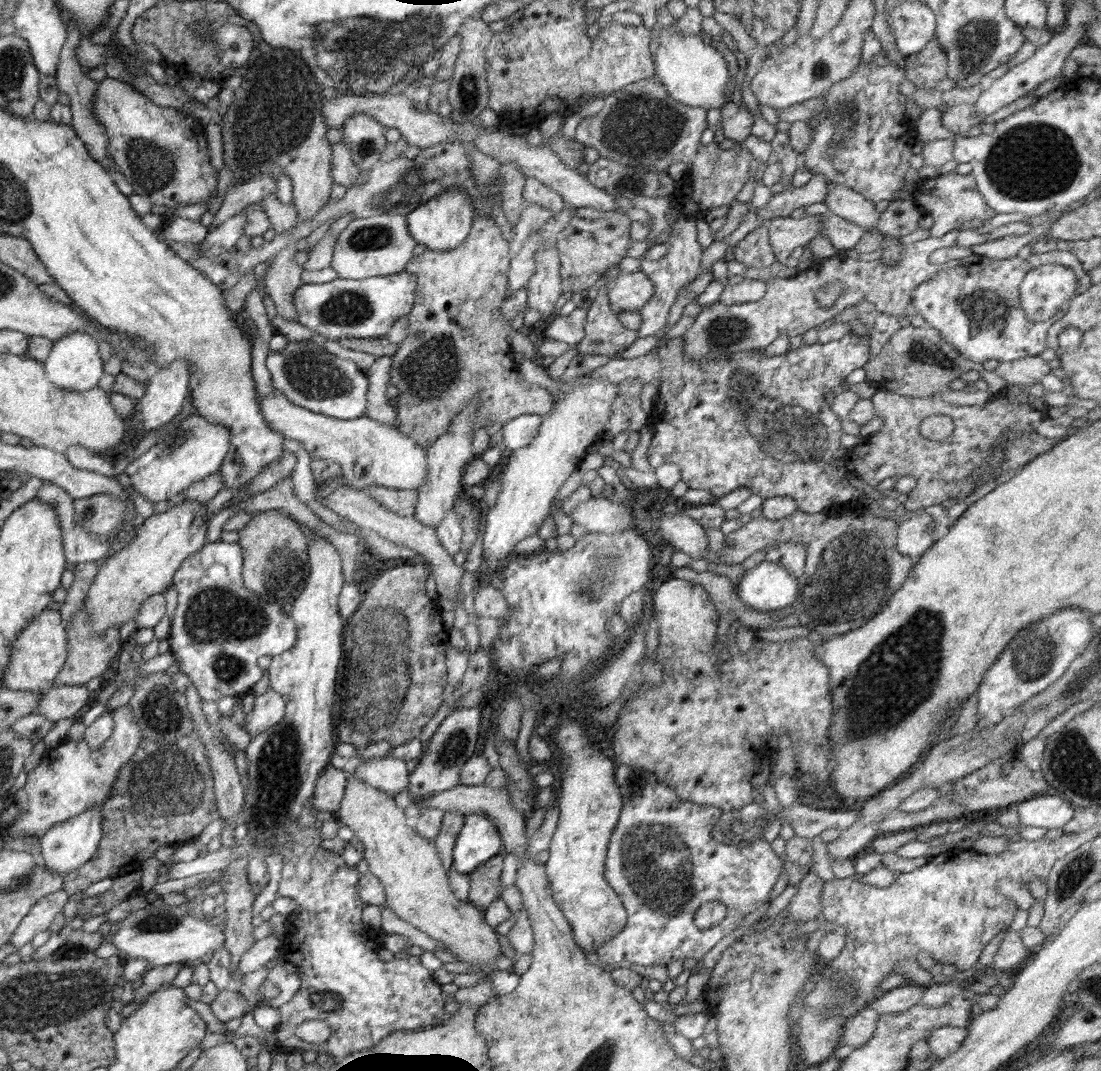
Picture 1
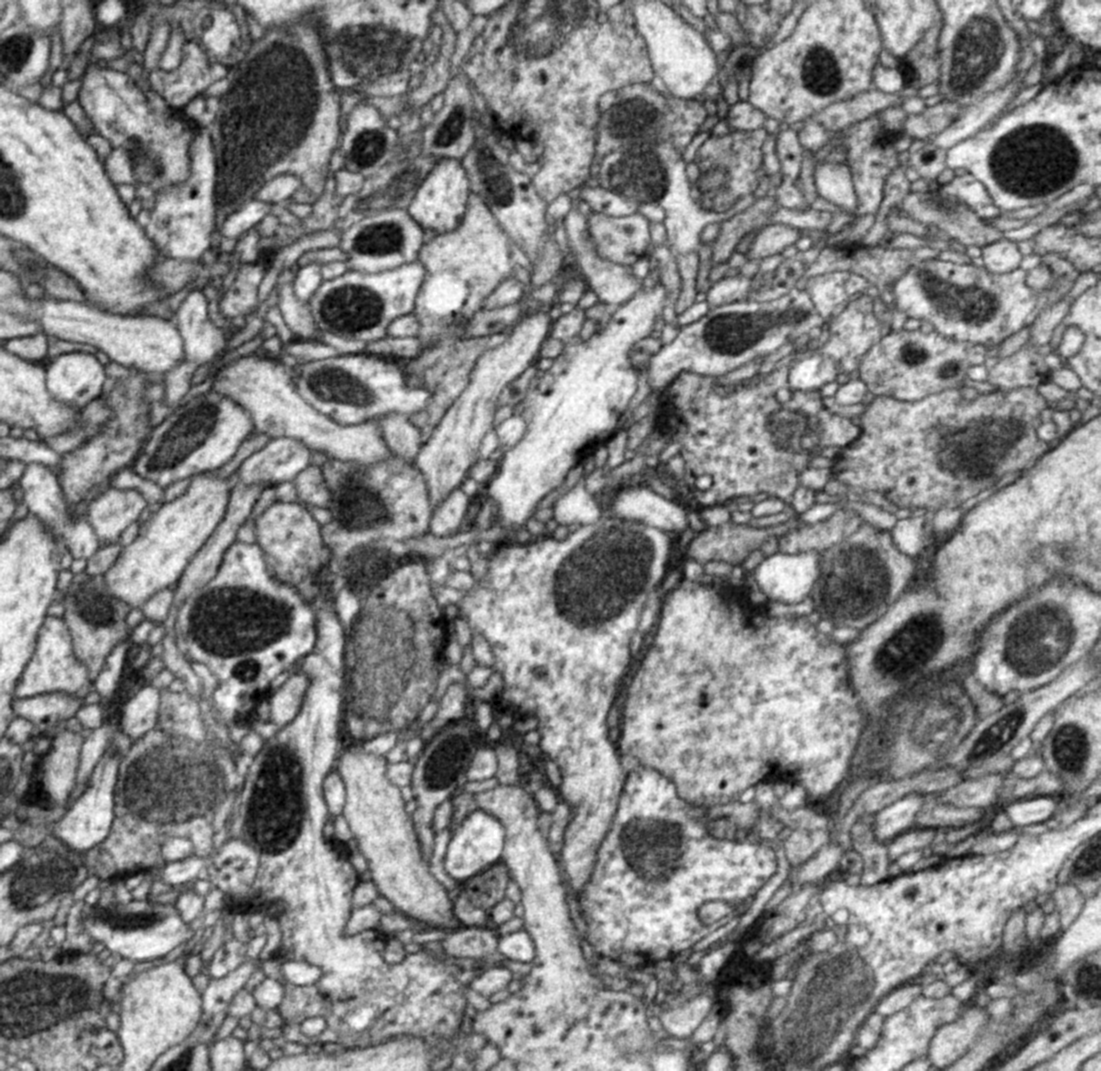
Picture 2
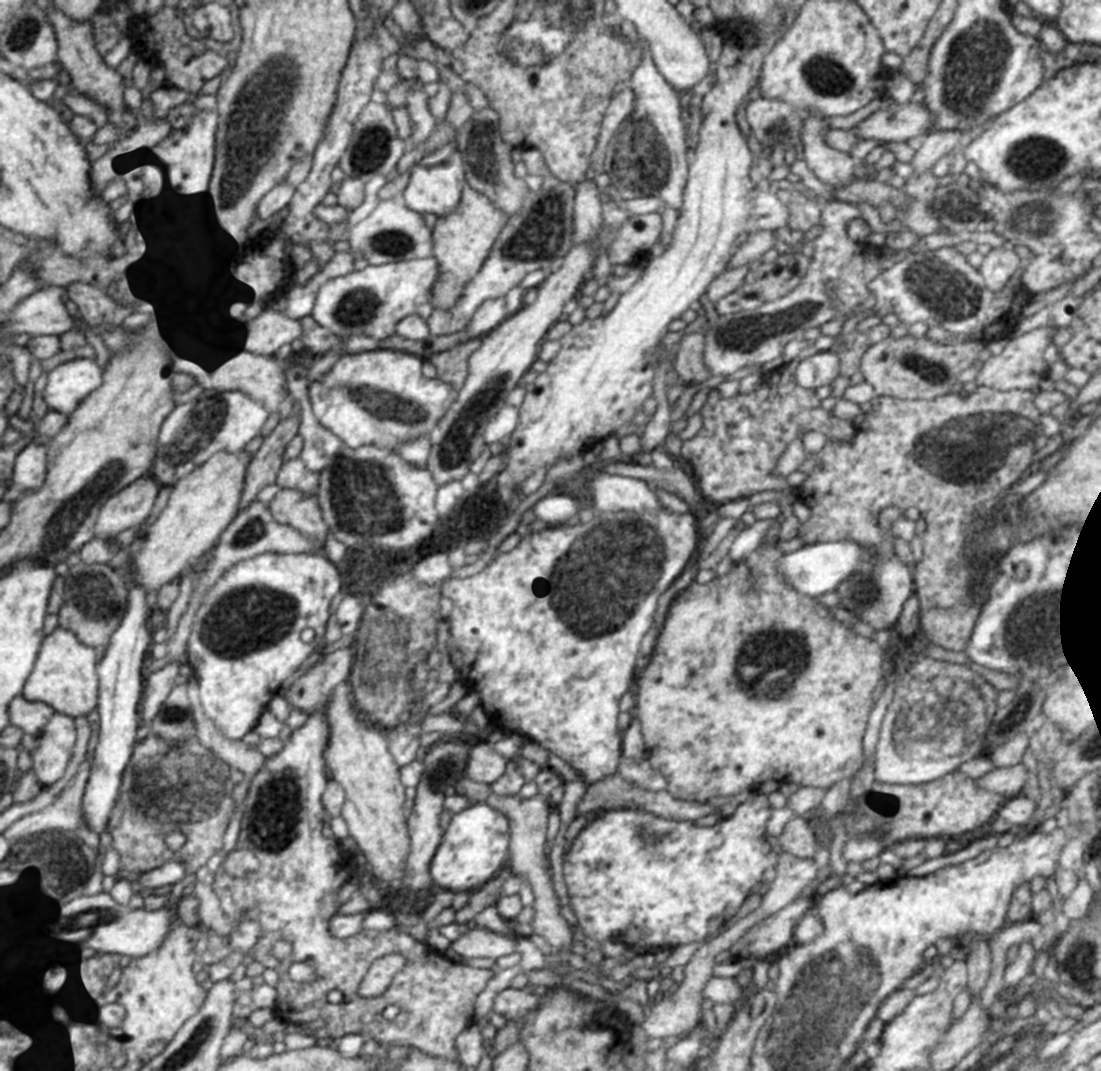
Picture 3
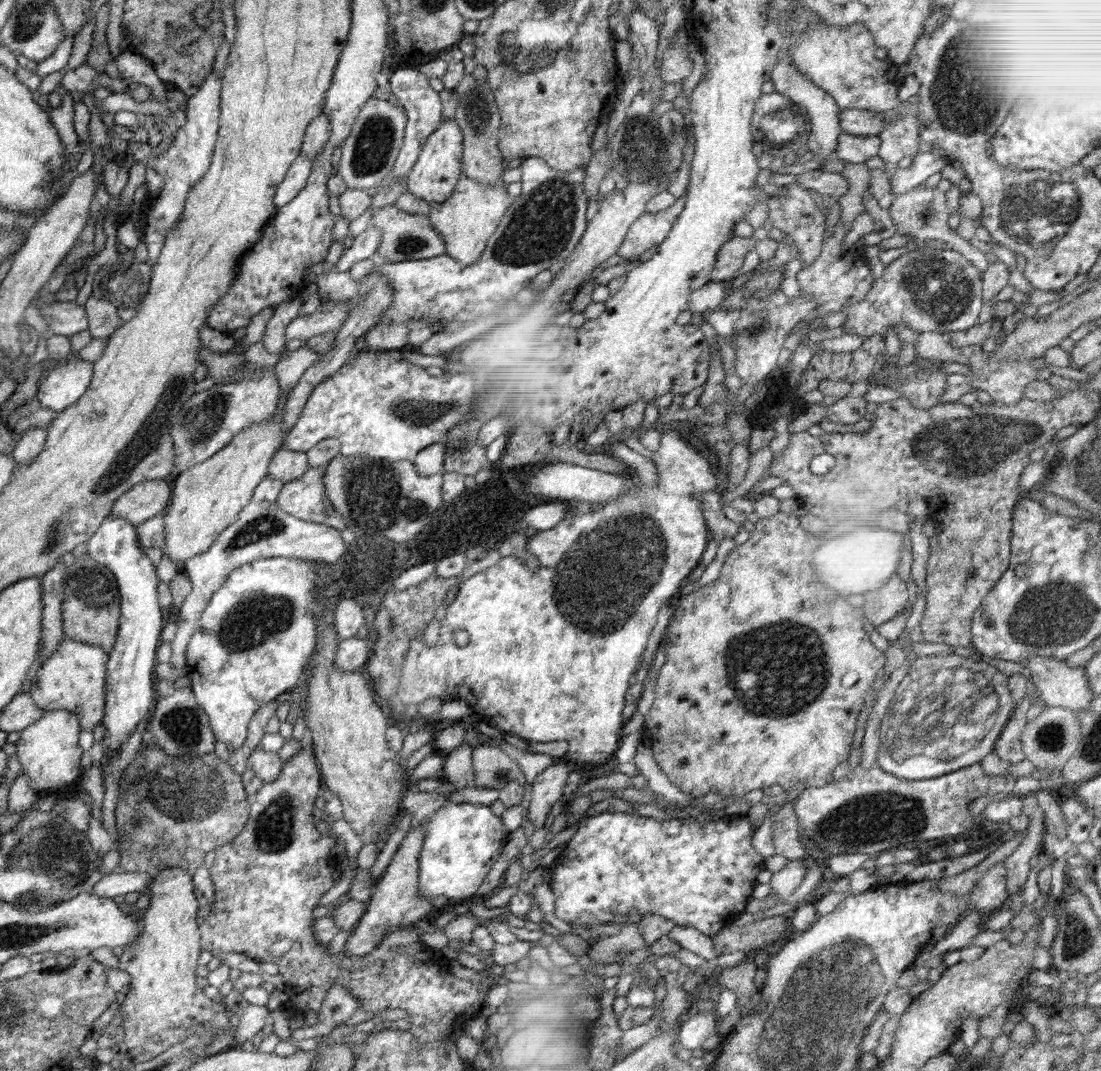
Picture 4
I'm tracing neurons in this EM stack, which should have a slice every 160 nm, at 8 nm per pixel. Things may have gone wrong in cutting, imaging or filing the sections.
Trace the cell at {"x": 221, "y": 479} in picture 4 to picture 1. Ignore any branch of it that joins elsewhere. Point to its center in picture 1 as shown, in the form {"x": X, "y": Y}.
{"x": 146, "y": 566}

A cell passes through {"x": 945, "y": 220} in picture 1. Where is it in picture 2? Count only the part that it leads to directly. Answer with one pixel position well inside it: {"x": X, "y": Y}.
{"x": 966, "y": 187}

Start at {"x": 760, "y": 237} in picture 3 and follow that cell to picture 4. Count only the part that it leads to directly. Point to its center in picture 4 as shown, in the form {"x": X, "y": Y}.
{"x": 731, "y": 257}

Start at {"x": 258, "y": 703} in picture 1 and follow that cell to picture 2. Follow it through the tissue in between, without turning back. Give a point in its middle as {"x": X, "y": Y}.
{"x": 284, "y": 704}

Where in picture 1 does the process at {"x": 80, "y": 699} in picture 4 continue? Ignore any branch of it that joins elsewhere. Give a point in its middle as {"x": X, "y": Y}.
{"x": 39, "y": 654}

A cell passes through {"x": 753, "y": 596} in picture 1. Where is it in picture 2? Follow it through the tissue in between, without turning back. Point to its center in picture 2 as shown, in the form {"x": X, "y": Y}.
{"x": 788, "y": 579}

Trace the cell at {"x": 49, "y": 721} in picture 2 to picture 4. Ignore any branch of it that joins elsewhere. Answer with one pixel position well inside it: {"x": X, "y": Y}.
{"x": 23, "y": 711}

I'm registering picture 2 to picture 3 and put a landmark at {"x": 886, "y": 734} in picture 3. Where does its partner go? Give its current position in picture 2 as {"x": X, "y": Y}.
{"x": 886, "y": 734}

